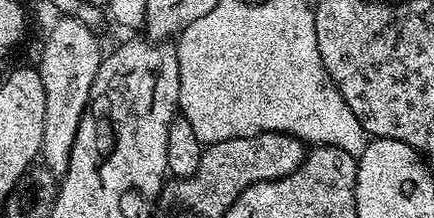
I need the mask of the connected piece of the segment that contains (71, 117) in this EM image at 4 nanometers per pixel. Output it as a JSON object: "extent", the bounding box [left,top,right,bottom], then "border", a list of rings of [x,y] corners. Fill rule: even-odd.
{"extent":[38,19,102,177],"border":[[[57,19],[57,24],[48,32],[44,49],[40,52],[38,71],[42,86],[46,86],[46,122],[42,130],[43,167],[53,177],[63,177],[70,162],[70,150],[74,146],[80,121],[85,119],[88,100],[93,99],[92,87],[102,59],[100,44],[91,27],[80,20]]]}

